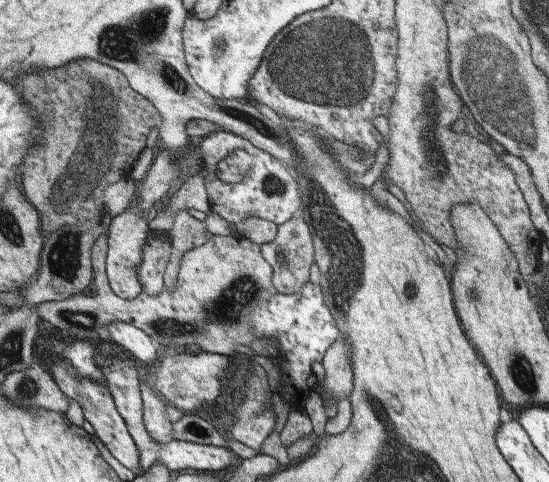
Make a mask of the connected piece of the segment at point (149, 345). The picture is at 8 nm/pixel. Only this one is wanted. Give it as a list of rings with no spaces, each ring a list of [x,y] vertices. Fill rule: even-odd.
[[[108,322],[102,333],[104,338],[112,340],[144,366],[152,365],[156,363],[156,359],[159,359],[157,351],[154,349],[156,345],[152,343],[150,337],[131,323]]]

